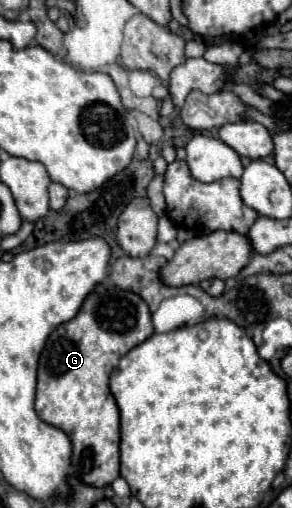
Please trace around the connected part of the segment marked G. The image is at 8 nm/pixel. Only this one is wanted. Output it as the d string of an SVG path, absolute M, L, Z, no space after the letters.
M104 280L98 284L86 302L82 304L80 312L66 324L60 324L50 336L42 350L40 364L38 364L38 388L36 388L36 412L38 416L60 428L72 442L72 470L82 484L104 488L110 486L120 474L120 414L116 400L108 388L108 376L118 364L118 360L128 354L134 346L142 344L146 338L154 334L152 318L148 304L140 300L134 292L120 292L112 280Z

